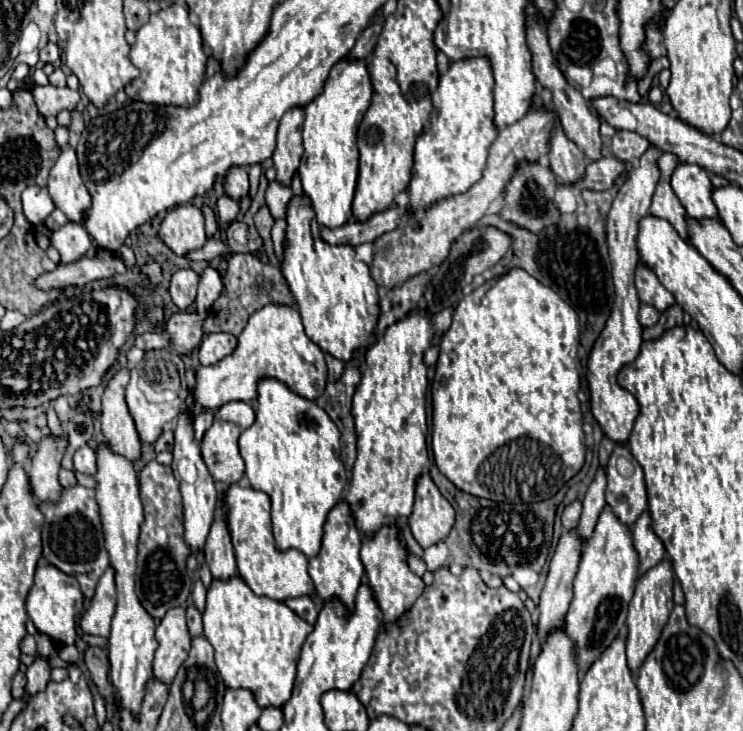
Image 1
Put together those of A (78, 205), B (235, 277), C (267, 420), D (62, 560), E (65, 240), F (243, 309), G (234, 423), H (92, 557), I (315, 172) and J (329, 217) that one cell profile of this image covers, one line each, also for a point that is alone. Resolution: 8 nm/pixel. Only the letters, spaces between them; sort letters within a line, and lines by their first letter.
A
B F
C
D H
E
G
I J

